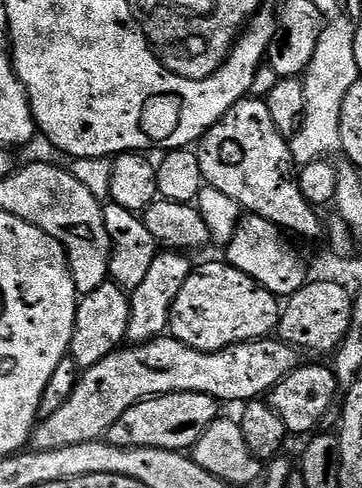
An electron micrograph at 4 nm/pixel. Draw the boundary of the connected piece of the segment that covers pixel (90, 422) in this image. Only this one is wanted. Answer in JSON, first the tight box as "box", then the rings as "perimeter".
{"box":[29,333,300,450],"perimeter":[[[167,333],[146,339],[143,343],[124,345],[78,376],[66,401],[52,415],[36,422],[29,435],[29,443],[39,450],[102,439],[127,407],[173,391],[205,393],[224,404],[258,399],[270,392],[284,375],[300,366],[299,358],[299,348],[278,337],[251,339],[219,351],[193,349]]]}

